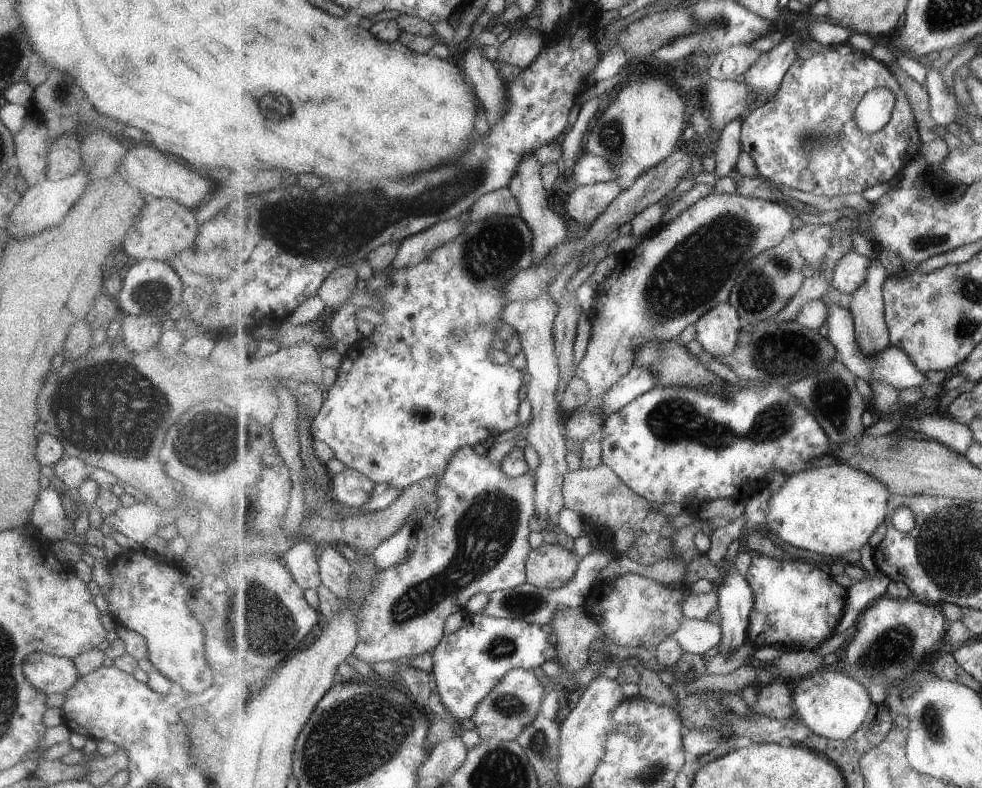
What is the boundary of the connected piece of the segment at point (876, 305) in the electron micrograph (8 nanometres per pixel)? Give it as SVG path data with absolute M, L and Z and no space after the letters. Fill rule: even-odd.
M881 258L877 261L870 260L867 280L853 293L849 309L854 318L856 339L859 348L861 348L865 354L879 354L879 352L884 351L892 345L884 311L884 284L889 274L891 273L886 269L886 262L884 260Z

